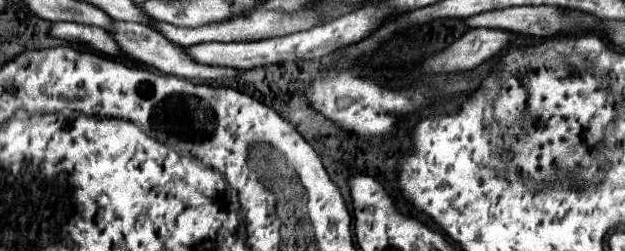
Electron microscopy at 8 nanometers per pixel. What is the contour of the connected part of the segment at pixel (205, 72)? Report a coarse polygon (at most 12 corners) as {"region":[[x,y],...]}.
{"region":[[113,21],[121,49],[143,65],[185,79],[235,77],[203,65],[153,27]]}

